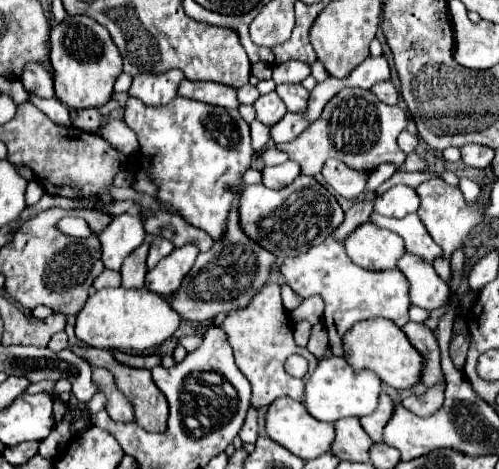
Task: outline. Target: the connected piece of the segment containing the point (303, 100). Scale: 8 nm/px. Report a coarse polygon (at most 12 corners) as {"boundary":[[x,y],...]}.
{"boundary":[[300,83],[278,85],[290,113],[306,111],[310,93]]}

